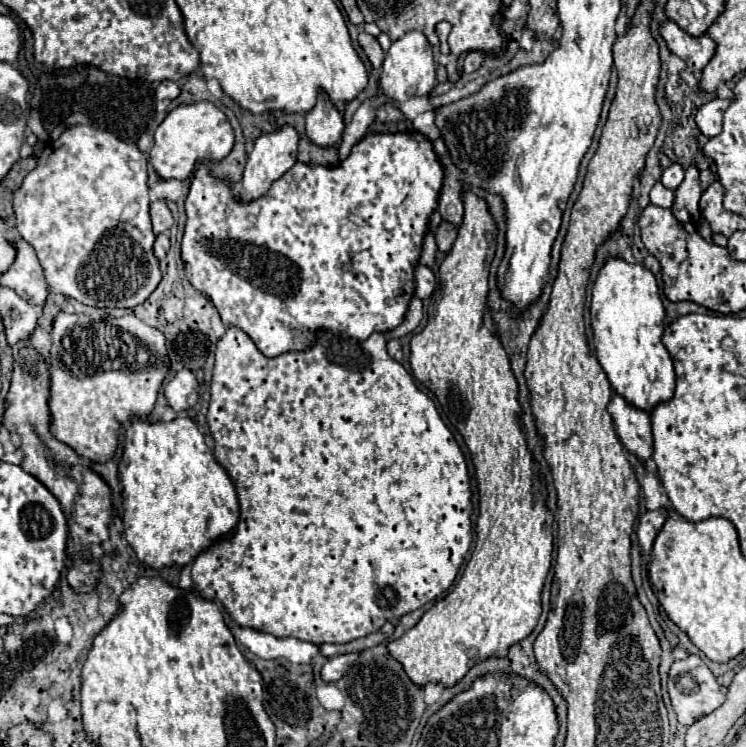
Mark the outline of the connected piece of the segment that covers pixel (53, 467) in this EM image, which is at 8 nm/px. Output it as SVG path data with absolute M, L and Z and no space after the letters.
M38 325L38 329L34 329L34 333L26 341L18 341L18 345L14 345L12 357L14 357L14 373L12 373L10 393L8 393L8 409L4 411L4 425L8 427L10 433L18 433L20 439L22 439L20 441L20 449L24 453L22 469L28 471L30 475L34 475L38 481L42 481L48 487L48 491L60 501L60 505L70 513L70 517L72 517L70 519L72 521L70 531L72 531L74 541L76 541L76 549L78 549L76 557L78 557L78 553L88 553L88 547L92 547L94 543L102 543L102 541L108 539L108 523L110 523L110 517L112 517L110 487L88 465L82 465L80 457L68 445L54 439L54 435L48 429L48 425L50 425L50 411L48 411L50 333Z

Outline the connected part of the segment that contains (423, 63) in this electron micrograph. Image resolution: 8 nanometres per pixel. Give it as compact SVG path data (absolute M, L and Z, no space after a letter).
M410 31L398 41L392 41L384 65L382 65L382 75L380 75L380 89L396 103L402 103L410 99L412 95L428 95L436 85L436 63L432 57L430 43L426 41L424 33Z

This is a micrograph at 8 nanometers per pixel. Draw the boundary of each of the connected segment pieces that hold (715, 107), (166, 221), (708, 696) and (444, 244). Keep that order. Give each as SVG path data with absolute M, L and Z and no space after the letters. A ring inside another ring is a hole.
M712 99L704 103L698 113L696 113L696 125L706 137L714 137L722 131L722 115L728 109L730 101L728 99Z
M154 201L150 205L150 215L152 215L152 227L156 235L170 231L170 227L174 225L174 217L164 201Z
M688 655L684 661L674 661L668 677L668 693L678 721L686 727L696 723L702 715L710 715L714 709L718 709L724 703L724 695L716 677L698 655ZM684 677L690 677L690 679L684 679Z
M444 221L440 225L440 229L436 231L436 245L438 245L438 249L442 253L448 253L452 249L454 241L456 241L456 235L458 235L458 229L454 225L450 225L450 223Z

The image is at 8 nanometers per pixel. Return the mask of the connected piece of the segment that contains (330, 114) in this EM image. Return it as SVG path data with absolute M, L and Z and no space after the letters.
M320 93L314 109L306 113L306 135L324 149L338 147L344 137L344 119L326 93Z

